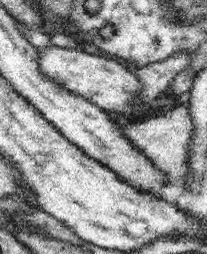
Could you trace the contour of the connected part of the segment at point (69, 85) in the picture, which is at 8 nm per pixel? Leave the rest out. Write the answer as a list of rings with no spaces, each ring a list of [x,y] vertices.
[[[51,42],[37,49],[37,52],[37,67],[41,75],[52,80],[53,84],[59,84],[68,92],[83,96],[87,101],[112,114],[122,113],[123,108],[136,98],[140,90],[139,81],[133,70],[115,60],[87,54],[79,49],[63,48]]]

